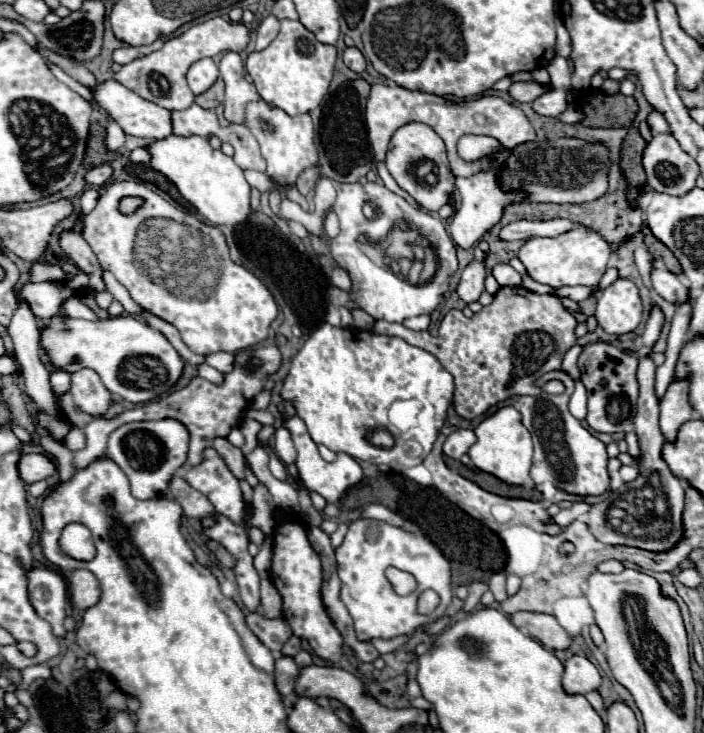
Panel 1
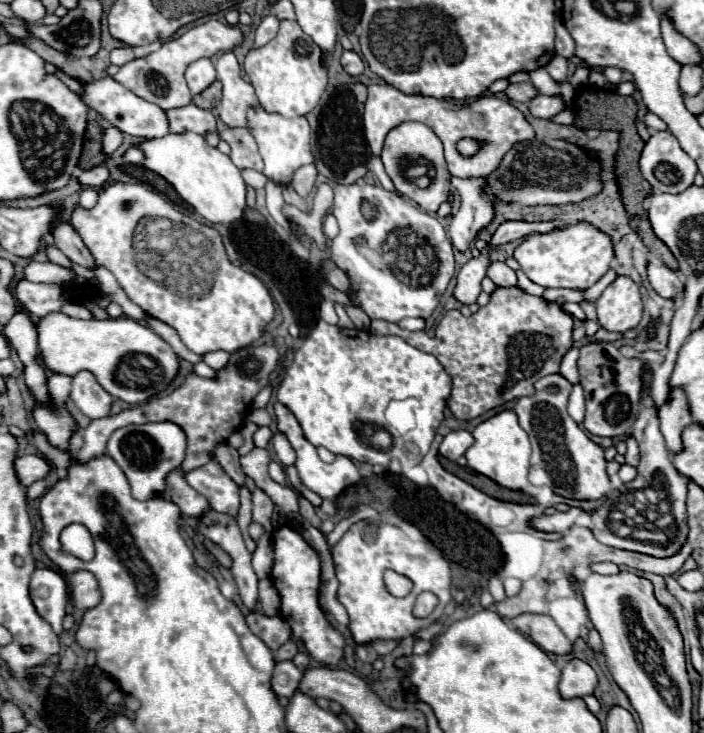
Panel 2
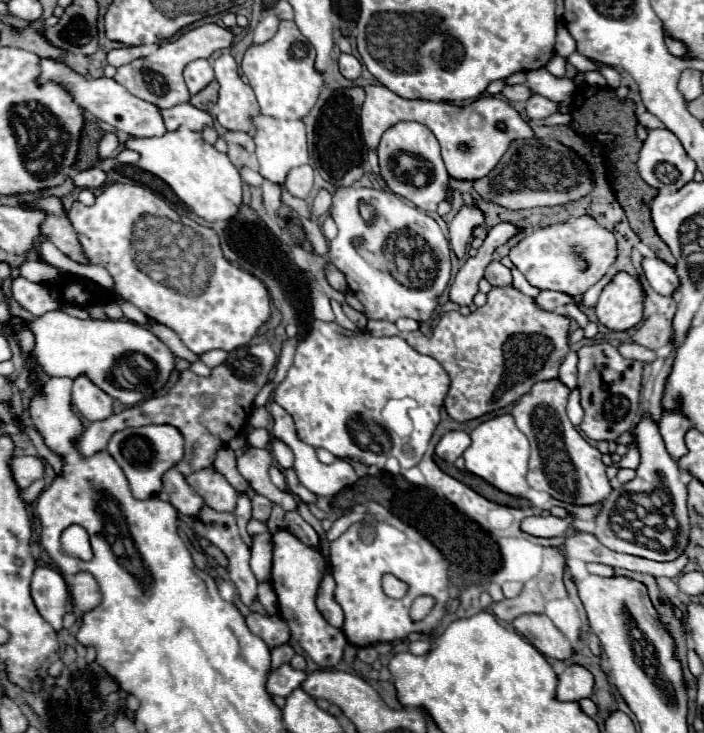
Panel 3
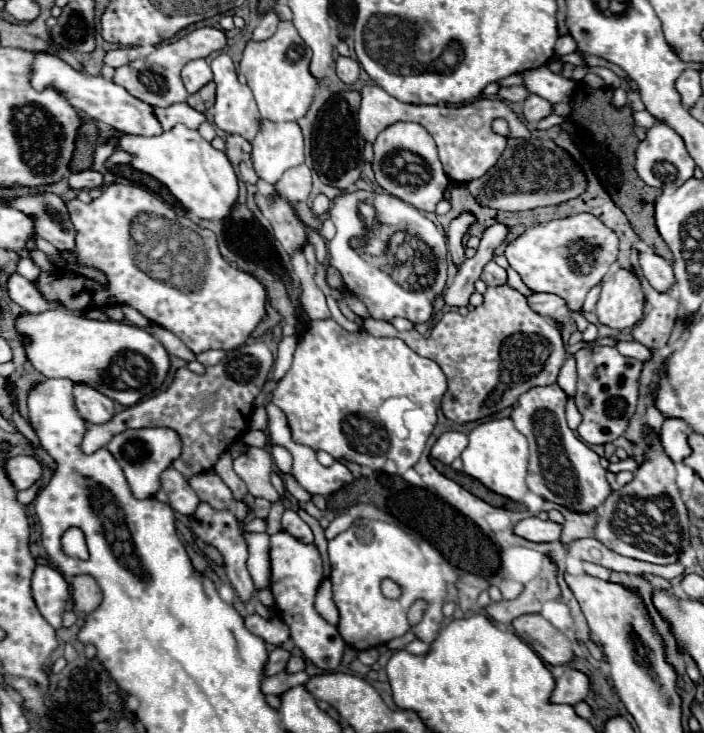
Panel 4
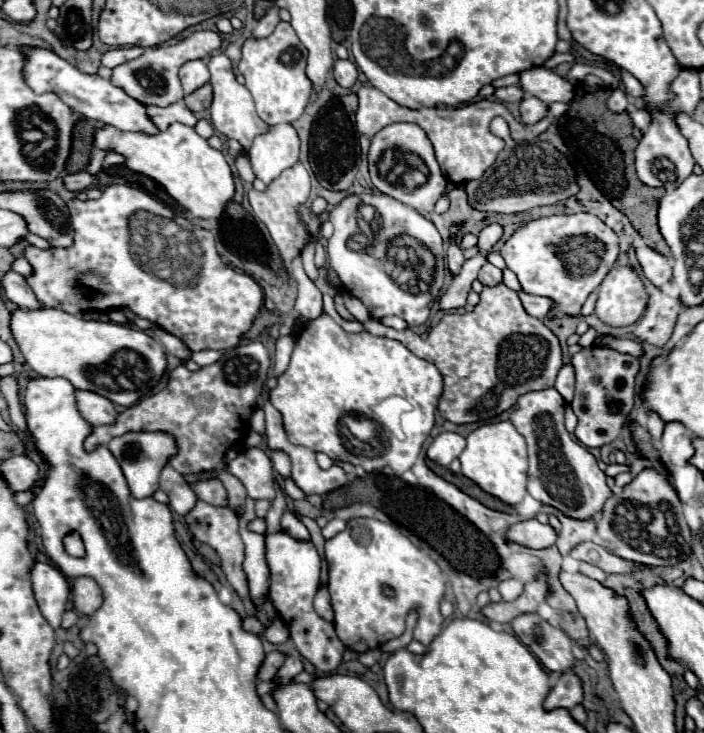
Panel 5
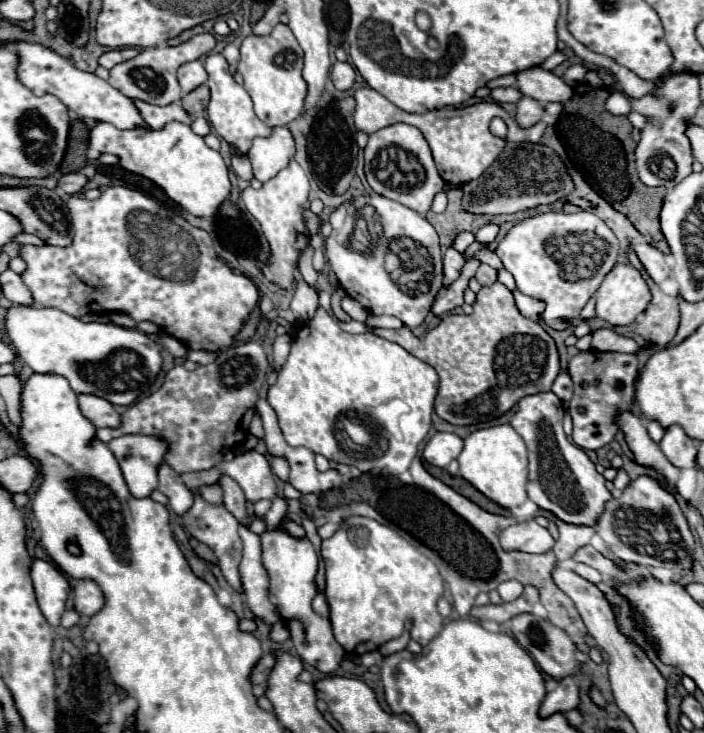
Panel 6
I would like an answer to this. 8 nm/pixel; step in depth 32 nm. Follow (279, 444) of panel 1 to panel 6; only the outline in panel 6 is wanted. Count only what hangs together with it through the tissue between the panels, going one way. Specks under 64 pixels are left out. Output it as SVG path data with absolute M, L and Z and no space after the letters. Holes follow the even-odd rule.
M270 458L270 468L280 480L288 480L288 462L284 458Z

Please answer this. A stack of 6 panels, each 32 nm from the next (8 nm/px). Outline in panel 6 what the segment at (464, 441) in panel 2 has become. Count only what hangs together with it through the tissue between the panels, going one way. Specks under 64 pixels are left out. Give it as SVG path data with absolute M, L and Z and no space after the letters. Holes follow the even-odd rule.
M436 432L424 446L422 458L438 468L446 468L454 458L458 458L464 442L456 434Z

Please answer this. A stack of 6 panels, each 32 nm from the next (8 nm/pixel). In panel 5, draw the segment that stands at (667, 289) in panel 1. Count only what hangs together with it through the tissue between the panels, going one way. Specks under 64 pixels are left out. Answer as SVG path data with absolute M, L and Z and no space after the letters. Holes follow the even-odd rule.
M638 246L636 256L644 268L644 274L654 282L654 286L662 286L664 282L668 282L672 278L672 268L660 252L656 252L648 246Z

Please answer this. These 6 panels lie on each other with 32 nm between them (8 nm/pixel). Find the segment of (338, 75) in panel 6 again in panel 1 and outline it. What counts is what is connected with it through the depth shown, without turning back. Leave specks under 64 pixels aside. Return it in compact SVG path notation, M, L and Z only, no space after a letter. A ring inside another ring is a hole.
M346 48L342 60L352 72L364 72L366 70L366 58L358 48Z

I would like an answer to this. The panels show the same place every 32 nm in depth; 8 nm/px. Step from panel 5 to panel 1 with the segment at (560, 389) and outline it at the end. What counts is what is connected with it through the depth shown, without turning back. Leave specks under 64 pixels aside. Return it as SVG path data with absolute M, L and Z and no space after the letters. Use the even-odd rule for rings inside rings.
M572 346L570 350L568 350L568 354L564 356L564 360L562 360L562 372L566 372L572 380L578 380L580 378L580 370L578 370L578 366L576 366L576 360L578 360L578 354L580 354L580 346Z

